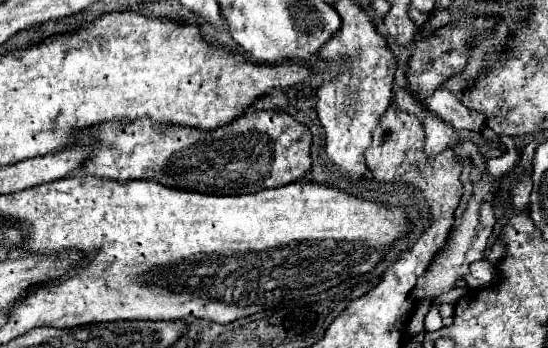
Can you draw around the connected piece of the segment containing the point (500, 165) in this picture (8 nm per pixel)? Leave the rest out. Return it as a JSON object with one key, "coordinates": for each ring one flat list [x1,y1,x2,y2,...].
{"coordinates":[[500,135,499,139,507,147,506,153,497,158,486,159,486,168,497,182,515,167,519,157,515,142,510,136]]}

